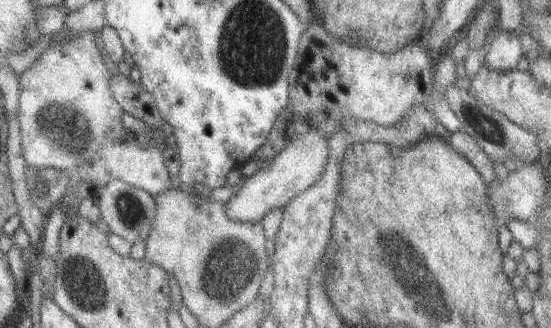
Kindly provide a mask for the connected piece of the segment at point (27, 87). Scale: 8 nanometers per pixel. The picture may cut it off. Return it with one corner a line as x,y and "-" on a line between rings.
83,31
83,32
79,32
77,35
74,35
73,39
71,39
70,41
63,41
63,42
59,42
59,43
54,43
54,44
49,44
49,46
45,49
45,51
43,51
39,57
37,57
29,66
29,68
23,70
22,72
20,72
17,75
17,82
18,82
18,101
17,101
17,108
16,108
16,119
18,120
18,127
20,130
20,149
22,152
22,157
24,158
24,161
26,162
26,165
28,167
33,167
33,168
52,168
55,170
63,170
63,173
66,173
66,177
68,178
68,183
66,186
66,189
63,191
63,196
60,199
60,203
59,203
59,208
66,214
66,215
73,215
76,213
77,210
77,206
79,205
79,203
81,203
81,200
79,198
79,196
77,196
78,192
77,192
77,187
78,184
80,184
80,182
85,182
85,180
90,181
90,195
93,196
93,199
96,199
96,196
98,194
98,191
100,190
100,188
103,188
104,184
107,184
107,181
109,180
113,180
115,178
118,178
121,182
124,182
125,184
129,184
132,187
138,188
140,191
142,191
143,193
147,193
149,194
151,197
155,198
155,196
159,195
160,193
162,195
165,195
167,191
171,191
171,189
169,189
169,175
167,172
167,169
165,168
165,163
163,160
163,155
162,152
159,151
157,149
157,147
153,147
153,143
149,143
147,146
142,146
141,144
139,144
139,142
137,141
137,137
135,133
129,131
129,129
126,129
125,127
123,127
123,123
121,123
121,115
124,113
123,109
117,104
117,101
114,100
114,98
112,97
110,88
108,87
108,76
109,76
109,69
106,67
106,65
103,62
103,59
101,59
101,55
99,54
100,52
97,50
97,47
95,47
95,41
93,41
93,31

